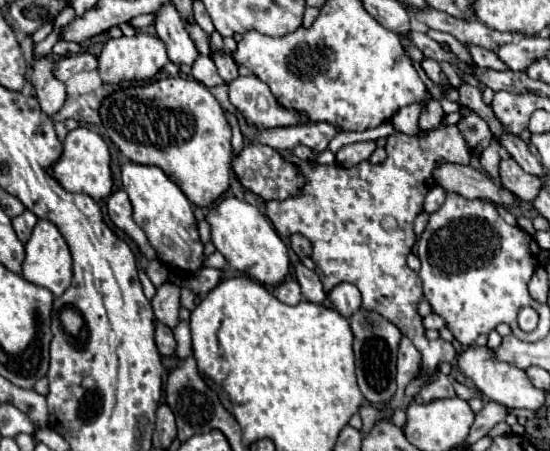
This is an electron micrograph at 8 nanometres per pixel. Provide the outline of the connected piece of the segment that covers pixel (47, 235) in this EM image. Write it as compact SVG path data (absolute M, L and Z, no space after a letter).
M39 219L37 227L33 227L31 239L25 243L25 261L21 267L21 275L33 285L49 289L55 297L63 295L65 289L71 285L71 277L73 277L71 253L69 253L69 247L67 247L63 235L51 221Z

